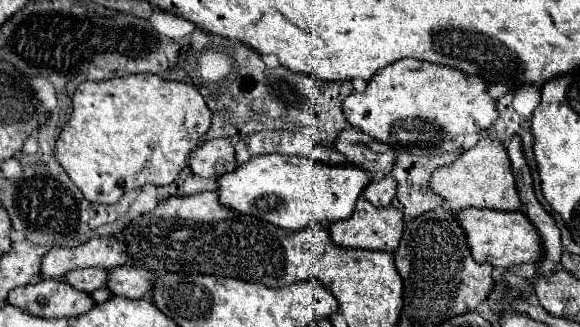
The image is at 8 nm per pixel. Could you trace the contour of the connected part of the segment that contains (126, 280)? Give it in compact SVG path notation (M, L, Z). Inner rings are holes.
M134 265L116 267L116 269L108 271L106 277L108 277L106 287L114 295L122 295L122 297L130 297L130 299L142 299L146 295L146 291L152 289L150 279L154 279L154 275L150 271L134 267Z

